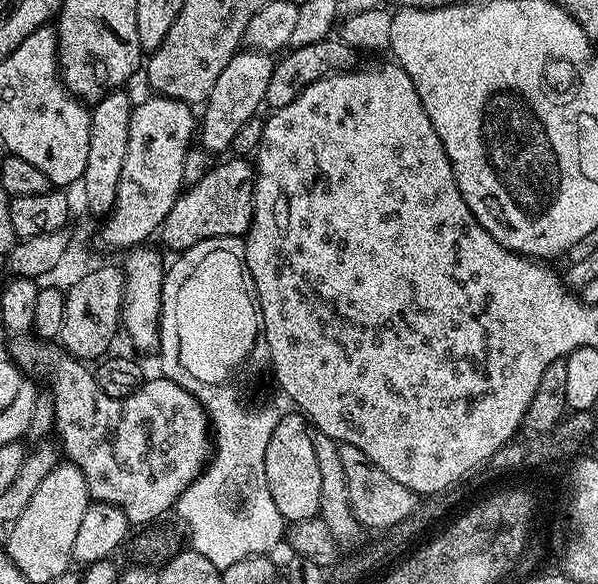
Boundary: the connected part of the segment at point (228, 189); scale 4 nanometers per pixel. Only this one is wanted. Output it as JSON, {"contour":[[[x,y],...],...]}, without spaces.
{"contour":[[[233,160],[221,162],[216,169],[208,168],[196,186],[179,194],[161,226],[163,241],[169,248],[182,251],[207,237],[243,237],[251,228],[251,218],[255,216],[257,169],[250,160]]]}

